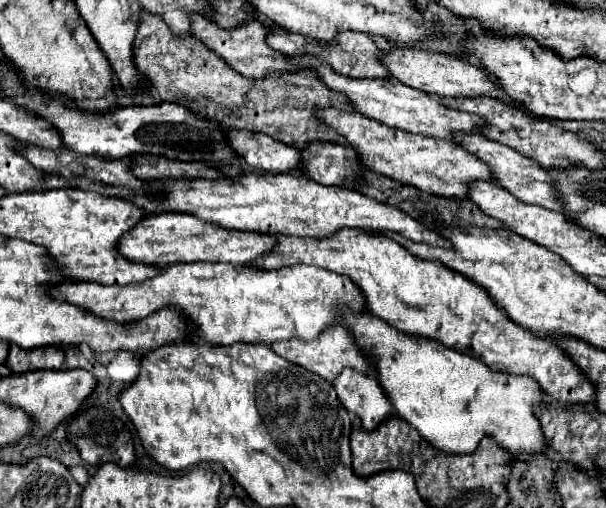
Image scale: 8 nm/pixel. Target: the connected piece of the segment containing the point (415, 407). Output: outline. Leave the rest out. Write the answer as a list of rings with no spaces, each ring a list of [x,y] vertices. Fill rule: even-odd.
[[[340,311],[340,323],[346,325],[348,331],[352,331],[352,335],[356,335],[356,343],[360,343],[364,355],[372,355],[372,363],[376,363],[378,383],[382,385],[394,411],[406,423],[410,423],[410,427],[416,427],[416,431],[420,431],[420,435],[440,451],[458,455],[472,453],[478,447],[480,439],[486,435],[492,435],[496,443],[500,443],[500,447],[508,449],[514,455],[528,451],[538,453],[546,447],[546,439],[534,415],[534,407],[542,403],[542,391],[532,377],[516,377],[492,371],[478,359],[444,347],[438,341],[396,331],[394,327],[370,313],[356,315],[354,311]]]

